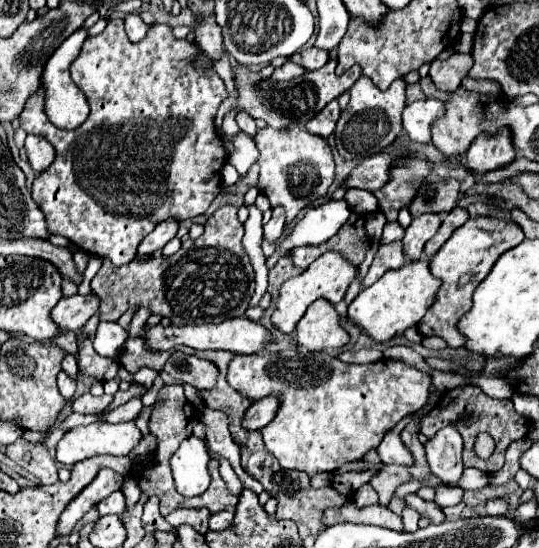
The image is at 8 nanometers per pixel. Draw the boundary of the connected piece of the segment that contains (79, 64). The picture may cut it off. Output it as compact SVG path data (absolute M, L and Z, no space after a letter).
M111 20L107 24L107 28L99 36L91 36L91 38L85 40L85 44L81 48L81 54L71 64L71 78L81 88L81 92L85 94L85 98L89 102L89 108L91 108L89 118L79 128L75 128L75 130L59 130L59 128L55 128L49 122L47 114L45 114L43 94L41 92L37 92L37 94L27 98L27 104L25 104L23 112L19 114L21 128L25 132L29 132L29 134L37 134L37 136L47 138L53 144L53 148L57 150L55 162L45 172L41 172L35 178L33 190L31 190L31 196L33 196L35 204L45 214L45 220L47 220L47 226L49 226L51 234L61 234L61 236L69 238L79 250L83 250L87 254L93 254L93 256L109 258L115 266L123 266L123 264L129 264L135 258L139 242L149 232L153 232L153 228L159 222L163 222L167 218L187 220L187 218L195 218L195 216L205 214L209 204L221 192L221 170L223 170L223 166L227 164L227 158L229 158L229 154L227 154L227 150L223 146L223 138L219 138L219 134L215 132L215 122L213 122L215 114L219 110L219 104L229 96L229 92L227 92L223 80L215 74L213 68L199 68L199 66L195 66L195 58L197 56L199 56L199 48L193 42L177 40L167 24L153 24L149 28L149 34L141 42L131 42L127 38L125 30L123 30L123 20Z

